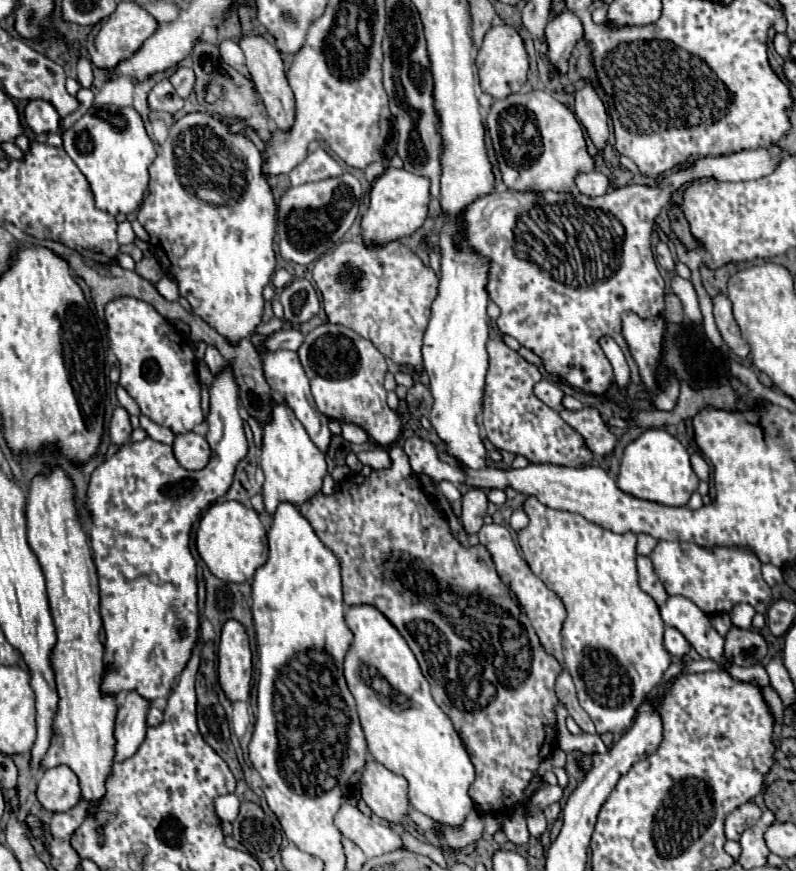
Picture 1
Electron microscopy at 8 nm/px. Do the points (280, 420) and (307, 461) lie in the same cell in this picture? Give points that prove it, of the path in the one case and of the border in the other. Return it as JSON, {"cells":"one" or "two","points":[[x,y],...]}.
{"cells":"one","points":[[305,457]]}

